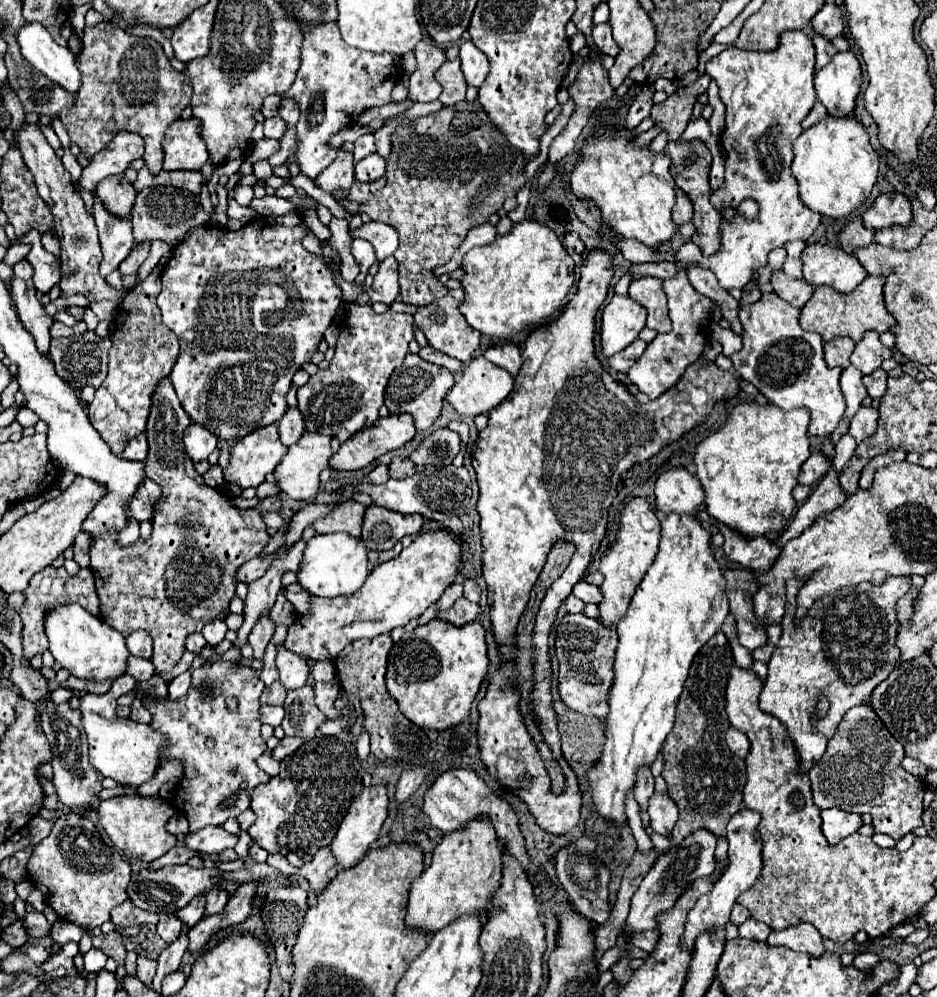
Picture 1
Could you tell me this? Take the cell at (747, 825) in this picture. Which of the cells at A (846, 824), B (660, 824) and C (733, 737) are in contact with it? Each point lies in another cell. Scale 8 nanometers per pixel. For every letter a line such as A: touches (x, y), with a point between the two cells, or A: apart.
A: apart
B: apart
C: apart

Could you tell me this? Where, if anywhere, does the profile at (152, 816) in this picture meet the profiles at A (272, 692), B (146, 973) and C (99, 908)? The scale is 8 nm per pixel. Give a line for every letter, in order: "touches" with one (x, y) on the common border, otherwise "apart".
A: apart
B: apart
C: touches (121, 852)

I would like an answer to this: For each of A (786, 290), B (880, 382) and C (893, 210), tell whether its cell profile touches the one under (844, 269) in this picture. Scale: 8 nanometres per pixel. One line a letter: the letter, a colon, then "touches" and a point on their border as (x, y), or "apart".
A: touches (808, 282)
B: apart
C: apart

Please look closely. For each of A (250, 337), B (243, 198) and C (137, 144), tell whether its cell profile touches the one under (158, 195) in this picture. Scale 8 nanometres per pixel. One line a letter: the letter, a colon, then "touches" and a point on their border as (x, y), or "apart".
A: touches (189, 230)
B: apart
C: apart

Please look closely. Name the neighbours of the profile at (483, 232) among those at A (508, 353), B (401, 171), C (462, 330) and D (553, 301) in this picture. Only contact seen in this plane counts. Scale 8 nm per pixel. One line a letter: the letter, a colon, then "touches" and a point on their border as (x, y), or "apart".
A: apart
B: touches (454, 250)
C: apart
D: touches (476, 246)

